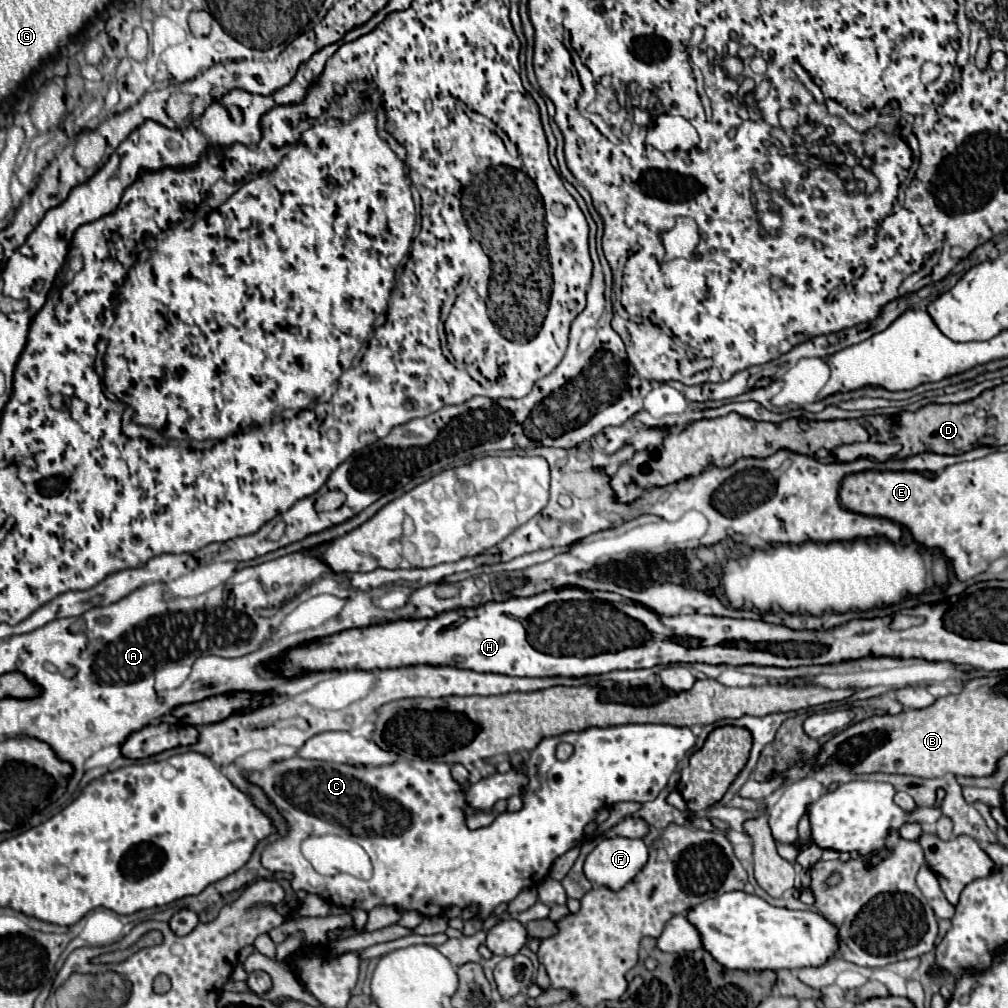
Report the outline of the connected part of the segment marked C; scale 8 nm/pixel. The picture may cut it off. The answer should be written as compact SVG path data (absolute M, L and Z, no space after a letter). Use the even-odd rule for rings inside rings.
M626 724L626 726L610 726L610 728L588 728L588 730L582 730L582 732L568 732L568 734L562 734L562 736L554 736L554 738L544 738L530 754L530 760L526 764L526 774L530 778L530 784L526 786L522 798L524 798L524 808L520 812L502 812L496 816L496 820L488 826L488 828L480 828L480 830L468 830L466 828L466 814L464 814L464 808L460 806L461 801L465 801L465 793L461 785L459 785L452 776L450 776L450 766L448 764L442 764L442 762L434 762L430 758L424 758L420 755L413 755L408 758L401 758L400 762L392 764L392 766L378 766L378 768L356 768L356 766L348 766L348 764L334 764L334 762L320 762L320 760L304 760L304 758L288 758L288 760L282 760L270 768L264 768L264 770L254 770L250 772L250 780L258 786L264 788L264 792L268 794L268 798L276 804L276 808L282 812L282 816L286 818L288 826L290 826L290 832L286 838L280 838L276 840L274 844L268 844L262 852L262 866L272 870L272 872L290 872L294 876L292 880L292 888L294 890L306 890L308 894L316 894L336 906L344 906L344 908L362 908L362 910L372 910L380 904L386 904L386 906L396 906L398 910L416 910L420 912L422 916L436 916L440 914L440 910L448 908L448 906L458 906L458 908L466 908L470 904L476 904L480 908L480 914L478 918L486 918L490 916L490 912L498 906L498 904L504 904L504 902L510 902L514 900L524 888L530 888L530 886L538 886L550 872L550 866L552 862L562 856L564 852L568 852L570 848L574 848L574 840L582 840L584 836L584 826L588 822L592 822L596 818L596 812L600 808L610 808L612 804L616 802L626 802L626 800L634 800L634 802L648 802L648 800L654 800L660 790L666 788L668 784L668 778L670 774L674 772L676 764L682 760L682 756L696 744L696 736L692 734L690 728L676 728L676 726L668 726L668 724ZM560 742L570 742L574 746L574 754L566 760L566 762L560 762L556 758L556 746ZM310 834L336 834L336 836L342 836L342 838L348 838L356 844L360 844L366 854L370 856L370 862L374 866L374 874L370 880L360 880L360 878L354 878L354 876L348 876L348 874L336 874L336 876L322 876L318 874L312 864L304 858L302 850L300 850L300 844L306 836Z

